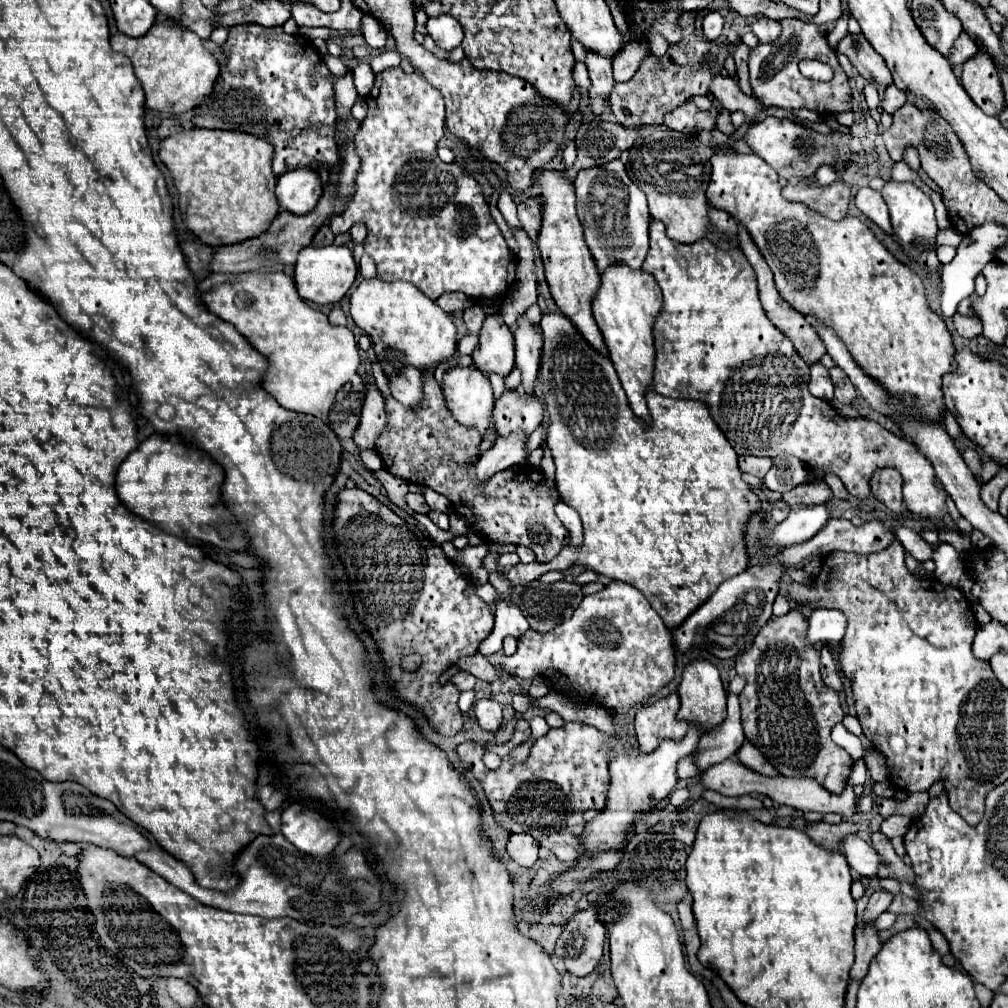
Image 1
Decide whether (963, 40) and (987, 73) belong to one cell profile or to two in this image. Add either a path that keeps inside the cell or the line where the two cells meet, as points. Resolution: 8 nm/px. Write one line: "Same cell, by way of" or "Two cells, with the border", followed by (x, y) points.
Two cells, with the border (961, 67), (963, 64), (965, 64), (965, 62), (967, 62), (967, 60), (973, 58), (973, 56), (975, 56), (975, 54), (978, 53), (979, 50)

